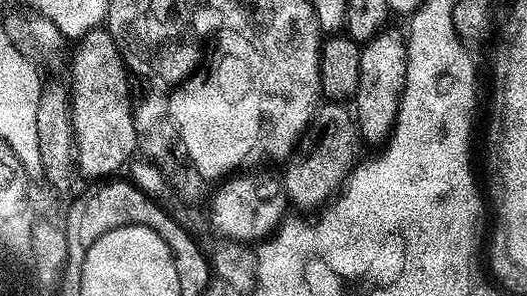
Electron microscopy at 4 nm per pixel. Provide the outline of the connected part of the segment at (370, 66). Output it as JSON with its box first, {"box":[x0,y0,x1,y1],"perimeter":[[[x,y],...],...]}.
{"box":[354,32,408,142],"perimeter":[[[403,32],[379,33],[374,39],[363,42],[361,51],[361,77],[354,96],[354,116],[365,142],[387,142],[396,116],[400,110],[400,97],[404,94],[406,71],[408,70],[408,47]]]}

